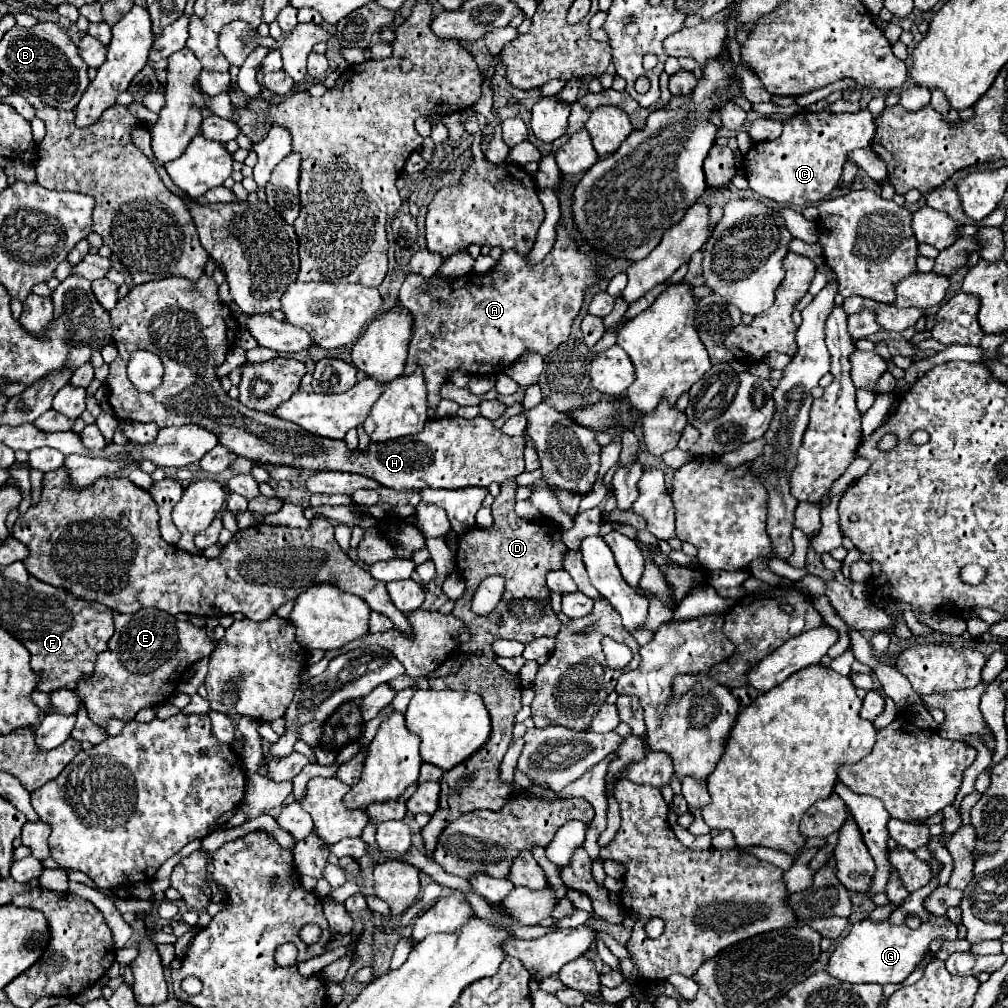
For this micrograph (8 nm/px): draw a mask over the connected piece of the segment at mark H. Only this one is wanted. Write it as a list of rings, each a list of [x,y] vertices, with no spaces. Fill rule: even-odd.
[[[206,273],[200,277],[200,283],[188,283],[188,279],[168,277],[168,279],[158,279],[158,281],[132,287],[132,291],[124,299],[120,299],[118,305],[110,311],[112,339],[118,349],[118,359],[110,363],[106,387],[108,387],[108,403],[118,419],[140,421],[140,423],[154,421],[158,423],[158,427],[192,423],[198,427],[206,427],[208,431],[216,431],[216,435],[220,435],[220,445],[228,447],[230,451],[242,457],[254,459],[256,463],[290,465],[290,467],[308,469],[308,471],[358,473],[394,491],[420,491],[424,487],[430,487],[430,489],[458,489],[458,487],[472,487],[472,485],[488,487],[494,481],[502,483],[506,479],[512,479],[524,473],[524,453],[522,453],[524,437],[504,435],[500,429],[492,425],[490,419],[484,419],[482,415],[474,419],[460,419],[460,417],[432,419],[432,421],[426,421],[424,431],[418,435],[400,437],[396,441],[386,441],[386,443],[370,443],[370,451],[360,453],[360,451],[348,451],[344,441],[324,439],[304,431],[302,427],[296,427],[296,423],[292,421],[284,421],[284,419],[278,419],[276,415],[242,407],[238,401],[228,397],[228,393],[220,385],[220,379],[216,377],[216,367],[224,363],[226,353],[234,345],[236,333],[238,333],[238,323],[232,317],[230,307],[226,307],[226,321],[224,321],[224,305],[220,303],[216,291],[218,291],[216,281],[208,277]],[[136,349],[146,349],[156,353],[164,365],[162,385],[150,393],[138,391],[126,377],[128,359],[132,351]]]

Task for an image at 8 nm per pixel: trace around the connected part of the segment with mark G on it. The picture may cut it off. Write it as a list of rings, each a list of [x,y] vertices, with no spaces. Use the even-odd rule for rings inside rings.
[[[930,915],[918,929],[908,929],[906,925],[892,925],[888,919],[880,923],[872,919],[862,919],[854,923],[850,933],[838,943],[836,951],[828,961],[828,973],[848,983],[902,983],[922,963],[934,939],[956,939],[956,925],[952,925],[946,915]]]

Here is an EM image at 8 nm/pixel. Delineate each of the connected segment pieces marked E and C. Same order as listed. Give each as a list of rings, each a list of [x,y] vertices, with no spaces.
[[[140,609],[132,615],[114,617],[114,635],[108,641],[108,649],[96,659],[96,675],[90,681],[80,681],[76,691],[84,699],[88,717],[106,731],[108,719],[132,721],[144,707],[156,707],[176,691],[184,673],[202,657],[214,651],[214,643],[206,637],[206,631],[190,621],[178,621],[176,617],[160,609]]]
[[[870,109],[856,113],[810,113],[802,111],[784,121],[784,133],[774,141],[756,143],[744,157],[746,179],[758,195],[790,207],[806,207],[824,201],[838,185],[846,157],[852,149],[868,147],[876,125]]]

